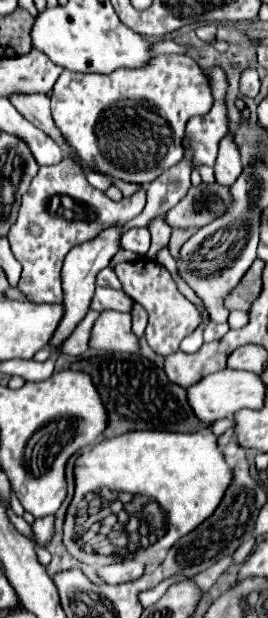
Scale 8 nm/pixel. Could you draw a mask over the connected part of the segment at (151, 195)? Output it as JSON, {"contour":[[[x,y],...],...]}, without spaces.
{"contour":[[[186,150],[186,156],[182,162],[178,162],[174,168],[168,168],[162,176],[158,176],[158,180],[154,180],[148,190],[146,190],[146,208],[140,216],[136,216],[134,220],[126,222],[124,230],[128,228],[142,228],[146,226],[152,218],[164,216],[170,208],[174,208],[174,204],[178,204],[178,200],[182,200],[182,196],[186,196],[186,192],[190,190],[190,152]]]}

